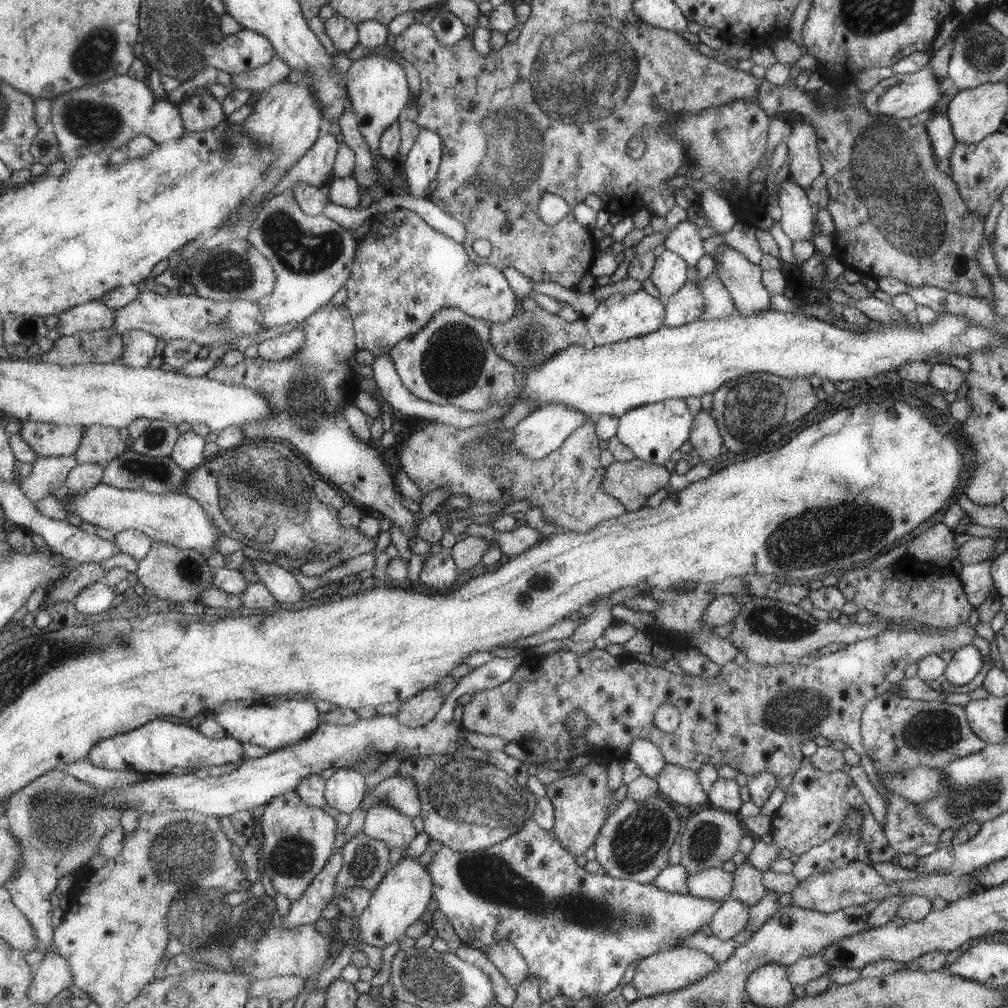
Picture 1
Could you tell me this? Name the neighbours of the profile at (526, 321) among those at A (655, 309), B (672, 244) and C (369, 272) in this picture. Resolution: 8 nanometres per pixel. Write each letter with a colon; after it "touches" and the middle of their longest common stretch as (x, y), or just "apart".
A: touches (585, 326)
B: apart
C: touches (509, 319)

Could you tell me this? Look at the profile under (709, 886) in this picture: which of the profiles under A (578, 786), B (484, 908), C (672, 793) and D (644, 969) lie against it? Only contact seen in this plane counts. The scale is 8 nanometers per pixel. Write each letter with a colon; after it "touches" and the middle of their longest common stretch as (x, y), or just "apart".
A: apart
B: touches (704, 898)
C: apart
D: apart

